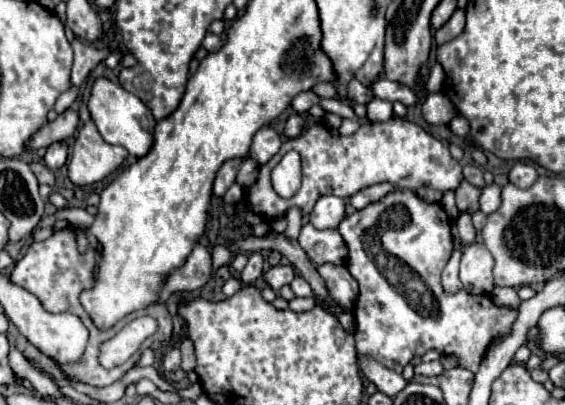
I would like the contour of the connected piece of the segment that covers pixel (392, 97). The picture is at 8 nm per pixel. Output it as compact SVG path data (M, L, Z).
M381 77L381 79L377 79L373 85L371 85L371 89L373 89L373 93L375 93L375 97L379 95L379 99L385 99L385 101L401 101L403 105L413 105L415 101L417 101L417 97L415 97L415 93L409 89L409 87L405 87L405 85L401 85L401 83L395 83L395 81L389 81L389 79L385 79L385 77Z

